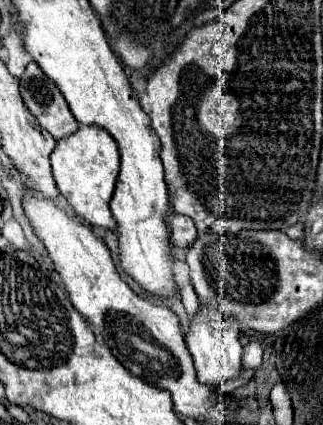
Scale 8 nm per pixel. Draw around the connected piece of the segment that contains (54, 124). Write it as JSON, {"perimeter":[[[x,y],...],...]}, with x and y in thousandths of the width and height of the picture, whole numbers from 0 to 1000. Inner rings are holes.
{"perimeter":[[[105,144],[87,148],[62,186],[62,224],[93,266],[167,327],[192,327],[241,304],[217,252],[198,242],[198,224],[186,224],[186,209],[124,167],[124,158],[111,158]]]}

